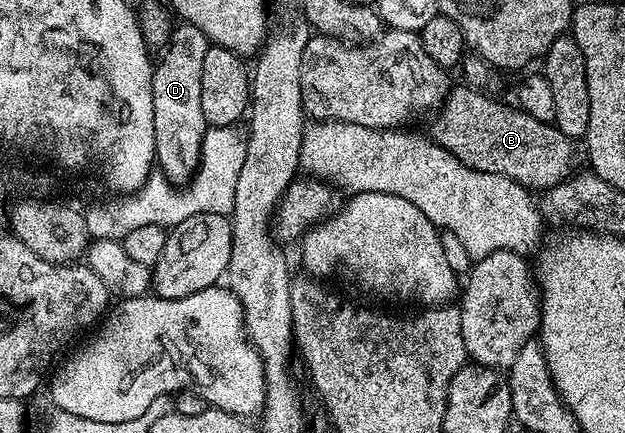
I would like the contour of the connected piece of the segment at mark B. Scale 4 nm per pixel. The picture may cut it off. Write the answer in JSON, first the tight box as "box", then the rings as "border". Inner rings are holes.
{"box":[430,85,581,189],"border":[[[455,85],[447,92],[435,117],[430,138],[449,149],[457,161],[481,173],[504,175],[528,189],[556,187],[576,174],[579,155],[581,159],[576,140],[565,137],[552,124],[529,117],[518,106],[506,107],[471,87]]]}

